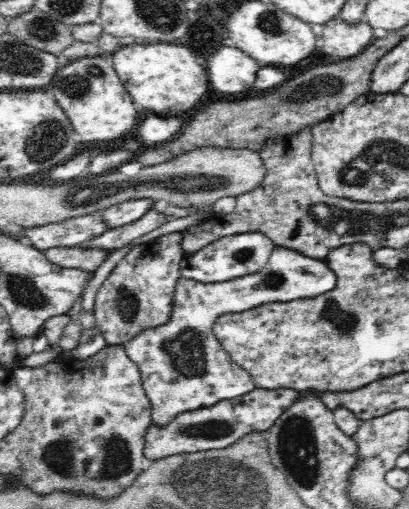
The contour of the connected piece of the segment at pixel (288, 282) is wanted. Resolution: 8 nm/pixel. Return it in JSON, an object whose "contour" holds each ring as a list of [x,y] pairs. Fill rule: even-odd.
{"contour":[[[280,246],[274,247],[269,261],[259,272],[241,278],[216,283],[181,278],[175,285],[169,321],[162,327],[142,331],[124,345],[126,355],[139,367],[154,424],[165,426],[185,411],[210,407],[257,388],[248,371],[232,361],[214,336],[220,315],[246,311],[270,302],[313,298],[334,289],[337,280],[337,270],[324,260]]]}

